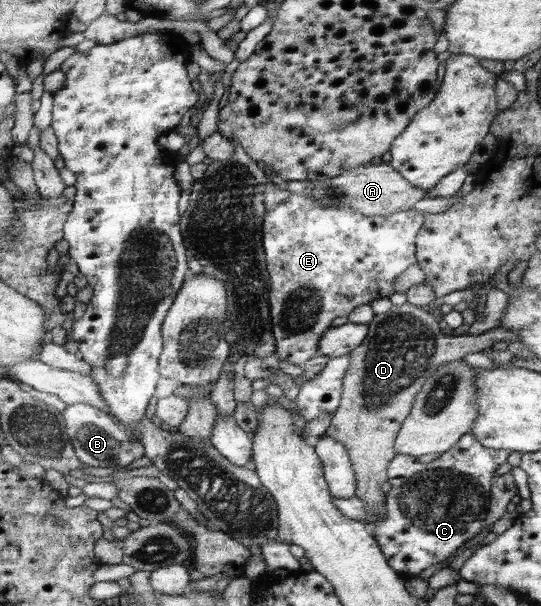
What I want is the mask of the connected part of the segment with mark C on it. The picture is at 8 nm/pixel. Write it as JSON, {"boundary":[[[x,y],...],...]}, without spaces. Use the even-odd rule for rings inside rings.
{"boundary":[[[472,433],[465,435],[456,447],[437,459],[422,463],[416,457],[397,454],[389,464],[390,491],[385,494],[386,517],[374,527],[389,564],[402,576],[418,577],[422,570],[450,558],[460,546],[482,532],[491,498],[492,480],[499,466],[507,462],[508,451],[486,448]]]}

